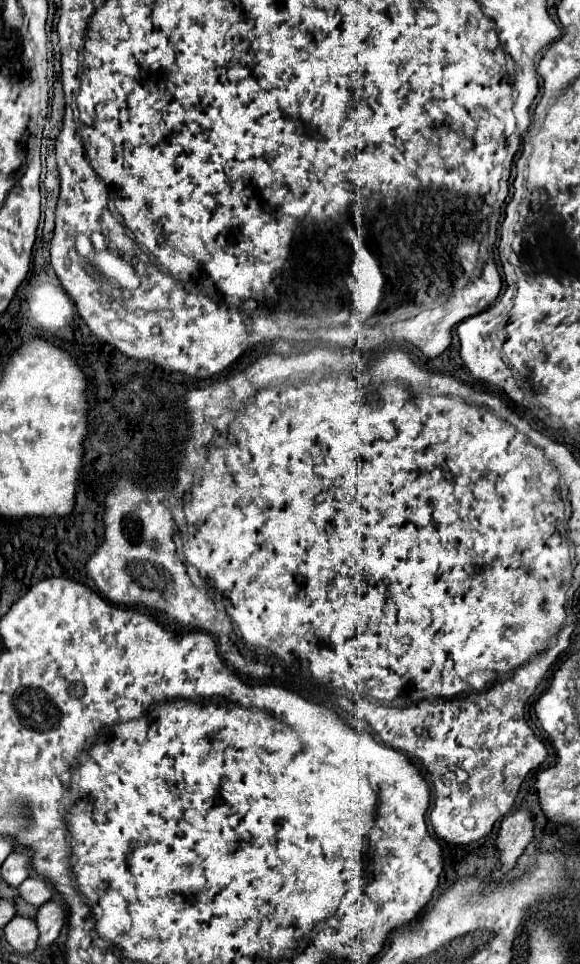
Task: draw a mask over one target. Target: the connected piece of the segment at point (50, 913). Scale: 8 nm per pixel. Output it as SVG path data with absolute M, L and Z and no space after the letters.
M48 901L38 909L38 947L48 947L54 943L54 939L60 935L60 929L64 925L64 907L56 901Z

